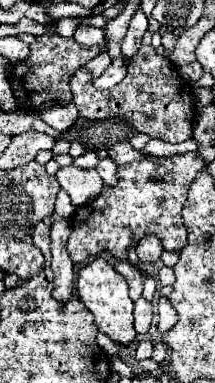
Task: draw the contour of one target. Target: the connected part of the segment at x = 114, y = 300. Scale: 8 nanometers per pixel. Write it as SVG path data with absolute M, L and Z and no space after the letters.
M97 258L85 268L81 268L79 278L77 278L77 292L83 304L93 312L95 326L99 328L99 332L107 334L115 344L121 344L121 346L129 346L133 342L135 338L133 300L129 298L129 288L127 288L125 278L109 262L105 262L103 258Z

